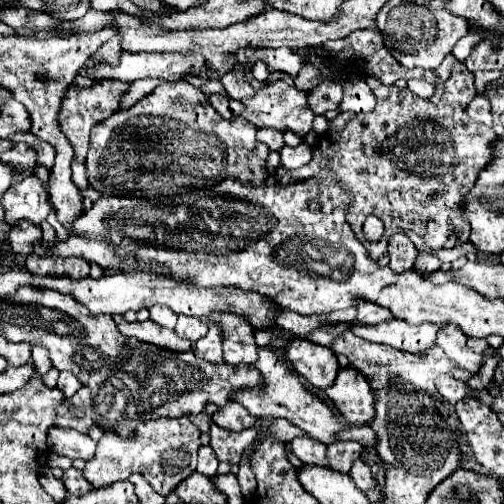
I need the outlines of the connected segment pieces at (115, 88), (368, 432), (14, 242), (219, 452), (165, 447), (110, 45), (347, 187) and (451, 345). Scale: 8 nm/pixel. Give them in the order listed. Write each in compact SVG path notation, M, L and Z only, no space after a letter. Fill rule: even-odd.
M97 79L93 85L89 87L75 87L71 85L67 89L67 95L63 99L61 105L61 113L59 113L59 123L63 133L67 135L67 139L71 141L73 149L75 149L75 163L73 163L73 183L77 189L87 189L89 181L87 181L87 169L85 169L85 157L87 157L87 149L89 149L89 131L93 125L105 121L107 117L111 117L115 111L119 111L119 103L123 93L131 87L131 83L123 83L117 79Z
M349 425L349 427L341 429L337 435L337 441L347 441L347 439L355 439L355 441L363 443L365 447L375 445L375 433L369 425Z
M19 223L19 227L11 227L9 231L9 257L15 265L23 267L27 255L41 241L41 229L31 223Z
M211 423L209 429L209 437L211 437L211 449L215 451L219 461L231 461L233 465L237 465L241 461L241 453L245 447L249 447L257 435L259 427L251 427L239 433L231 433L227 429L215 427L215 423Z
M157 419L139 425L135 437L119 437L105 431L97 443L97 453L87 461L83 475L91 487L101 489L117 481L127 481L129 475L139 473L161 495L169 495L183 479L195 471L195 455L199 449L199 429L187 419Z
M115 35L113 39L109 39L107 43L103 43L101 45L101 49L99 49L99 53L97 55L93 55L91 59L89 59L89 63L85 65L85 67L81 67L81 71L77 73L77 75L85 75L85 71L87 69L91 69L91 67L95 67L97 63L111 63L111 65L117 65L119 63L119 57L121 57L121 37L119 35Z
M455 63L447 83L439 83L435 87L435 95L429 99L421 99L409 89L397 89L395 85L387 87L375 77L367 77L365 83L377 97L375 109L371 113L359 113L345 125L343 131L321 135L313 145L313 159L307 169L303 169L303 175L309 173L315 179L321 169L327 169L333 173L333 179L337 179L337 183L343 183L343 191L351 193L349 205L353 205L347 209L345 219L347 223L351 223L355 237L365 243L371 259L375 261L383 257L391 233L397 233L401 229L415 231L433 249L441 249L451 235L457 235L461 243L467 243L471 227L467 227L467 221L459 211L459 199L463 199L463 195L471 189L471 183L475 183L479 171L491 163L491 147L497 139L491 127L475 123L467 115L467 105L477 95L473 73L467 71L463 63ZM367 215L375 215L385 223L385 233L379 243L367 241L363 235L363 223Z
M447 323L447 325L443 325L439 329L435 343L445 351L445 355L449 357L449 361L457 363L461 369L477 373L479 367L483 365L483 357L477 355L477 353L473 353L467 347L467 337L453 323Z

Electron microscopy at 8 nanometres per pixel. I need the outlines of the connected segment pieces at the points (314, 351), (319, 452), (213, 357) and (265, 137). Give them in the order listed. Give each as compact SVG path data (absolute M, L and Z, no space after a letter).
M293 339L285 357L295 371L317 389L327 389L341 369L337 355L329 347L315 345L307 339Z
M297 437L297 439L293 439L291 441L291 451L305 465L329 467L329 461L327 461L327 455L325 455L327 445L315 441L311 437Z
M210 325L209 331L205 337L201 337L197 343L195 343L195 357L197 359L203 359L203 361L209 361L209 363L223 363L223 355L221 355L221 343L222 329L218 325Z
M259 129L257 131L257 135L259 135L259 141L263 141L263 143L267 143L267 147L271 149L271 151L277 151L277 153L281 153L281 149L283 149L283 135L279 133L279 131L271 131L271 129Z

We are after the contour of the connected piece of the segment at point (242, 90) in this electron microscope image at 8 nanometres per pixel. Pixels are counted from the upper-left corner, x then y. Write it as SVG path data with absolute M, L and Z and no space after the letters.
M238 68L226 73L220 79L220 82L231 99L242 100L243 98L252 97L256 93L256 90L244 81L244 72Z

